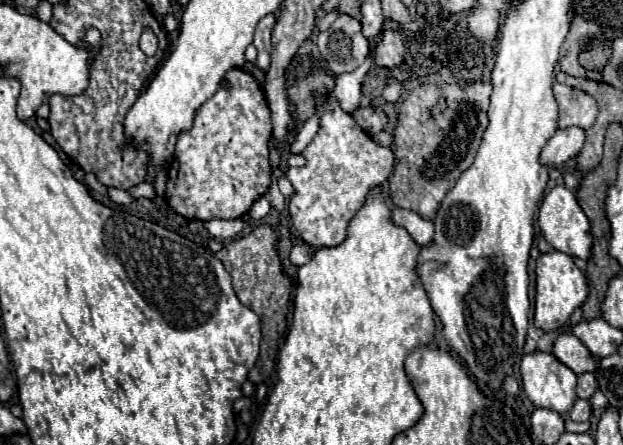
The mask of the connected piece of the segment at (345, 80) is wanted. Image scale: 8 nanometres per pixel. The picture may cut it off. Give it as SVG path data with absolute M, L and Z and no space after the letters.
M370 53L365 62L358 66L356 71L352 73L344 73L340 77L336 77L336 87L334 91L330 93L330 101L336 101L340 105L342 111L346 113L352 113L358 105L360 105L360 83L362 83L362 77L366 75L366 71L373 65L373 55Z

